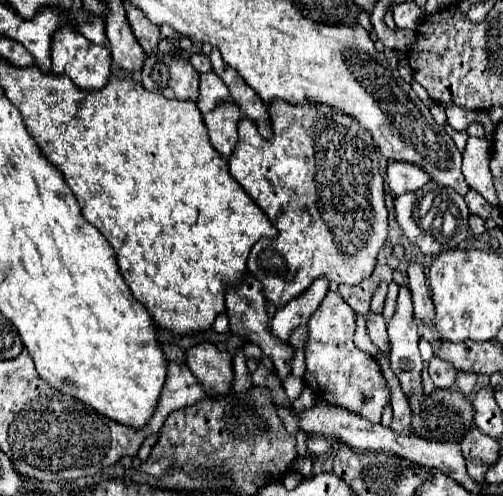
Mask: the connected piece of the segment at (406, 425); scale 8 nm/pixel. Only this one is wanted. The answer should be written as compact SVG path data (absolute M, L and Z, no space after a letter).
M379 351L376 359L390 389L393 411L393 420L390 428L395 430L398 434L413 434L413 429L411 428L412 414L408 399L403 393L397 377L391 369L389 355L388 353Z

